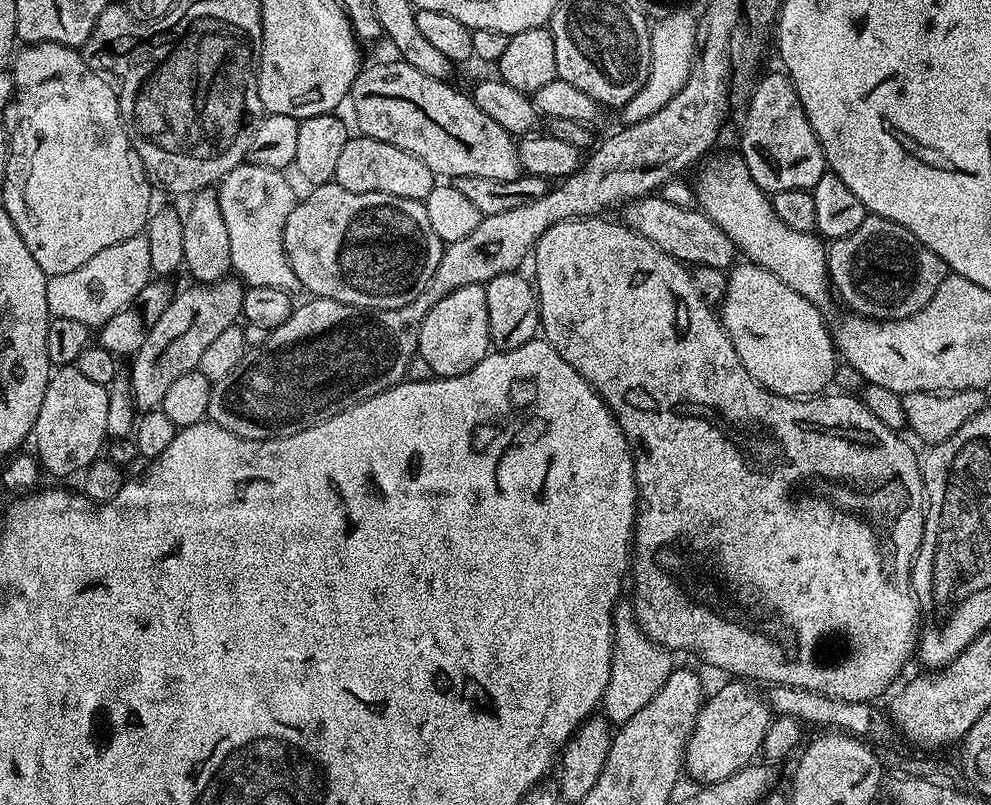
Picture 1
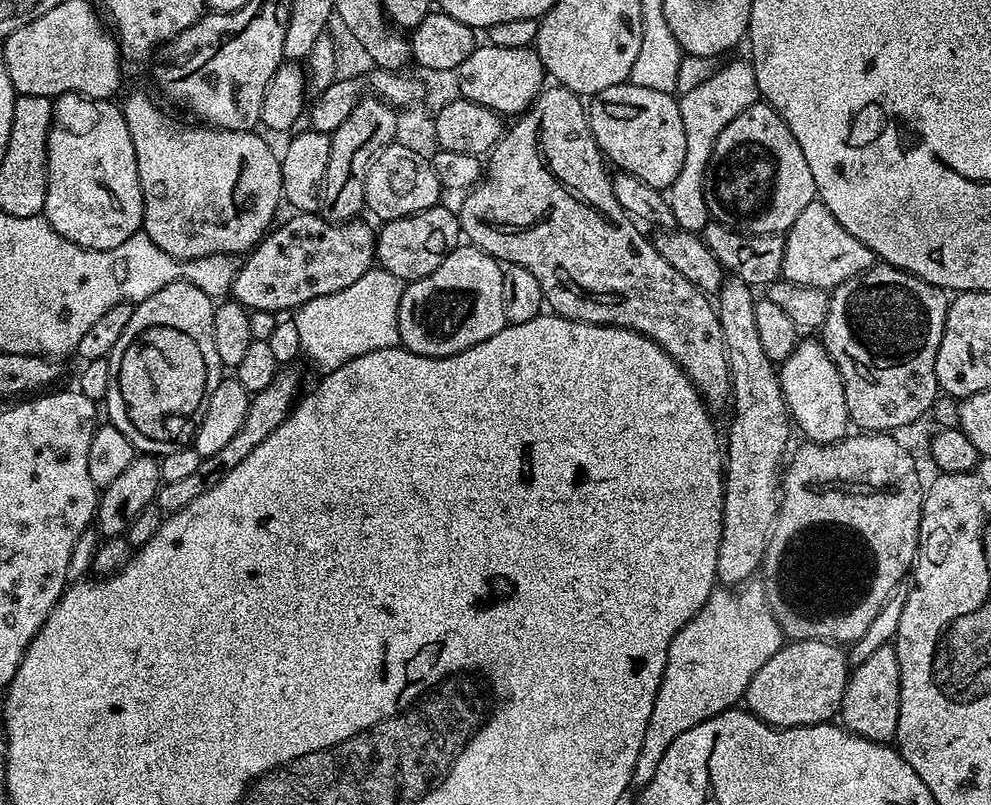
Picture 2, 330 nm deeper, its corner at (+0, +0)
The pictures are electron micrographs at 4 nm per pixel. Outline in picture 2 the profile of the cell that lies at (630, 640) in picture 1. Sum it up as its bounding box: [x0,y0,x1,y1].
[631,579,785,788]

